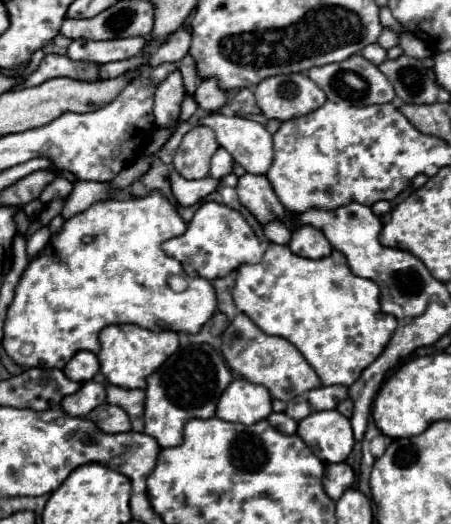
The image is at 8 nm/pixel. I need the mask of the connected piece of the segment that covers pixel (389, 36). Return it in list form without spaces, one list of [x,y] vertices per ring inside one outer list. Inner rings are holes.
[[[383,28],[381,36],[379,36],[379,44],[381,44],[385,50],[389,50],[389,48],[393,48],[393,46],[399,46],[399,32],[395,32],[395,30],[391,30],[391,28]]]

